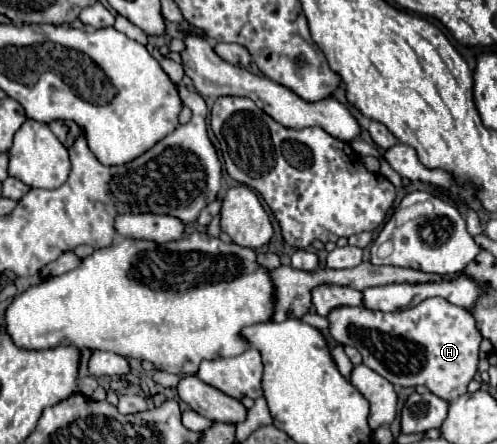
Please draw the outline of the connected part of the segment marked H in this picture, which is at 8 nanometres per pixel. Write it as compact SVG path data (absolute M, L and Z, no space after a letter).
M427 298L415 308L391 314L369 310L365 306L343 306L329 316L331 336L361 352L363 364L395 386L427 386L433 394L451 402L467 394L467 384L477 374L479 334L471 312L447 302L445 298Z

